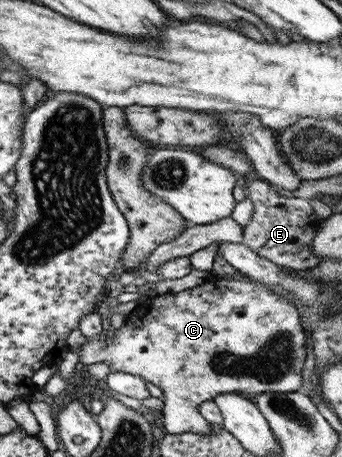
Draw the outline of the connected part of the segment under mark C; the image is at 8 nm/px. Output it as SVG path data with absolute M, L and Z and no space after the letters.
M218 277L217 282L205 282L197 287L185 289L185 291L178 291L177 293L170 294L156 294L148 300L139 301L135 310L127 314L123 325L115 329L117 334L111 338L107 343L103 340L99 341L96 338L86 339L77 349L77 361L83 365L91 365L91 363L108 363L111 372L120 371L130 373L134 376L139 376L145 382L149 381L155 387L159 387L163 393L161 401L163 406L160 408L162 414L162 421L159 424L163 431L167 434L180 434L185 432L198 433L207 435L212 432L210 423L205 421L196 411L196 406L203 401L212 400L219 393L236 392L238 394L259 394L265 392L279 392L289 393L298 391L301 386L301 367L305 359L305 334L303 334L304 324L301 321L298 311L295 306L281 297L268 291L268 288L253 281L235 281L233 279L227 280Z

